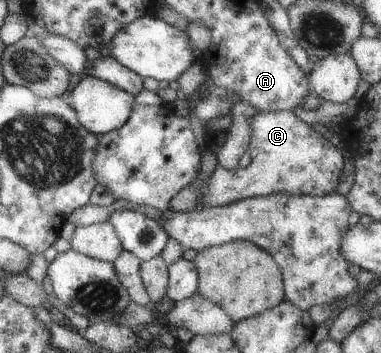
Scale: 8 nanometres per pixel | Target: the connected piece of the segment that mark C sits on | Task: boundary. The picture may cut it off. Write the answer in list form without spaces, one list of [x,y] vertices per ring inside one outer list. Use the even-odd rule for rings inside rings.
[[[293,111],[262,112],[250,117],[252,161],[245,168],[226,169],[216,165],[201,190],[205,208],[226,206],[246,197],[271,194],[324,196],[336,192],[344,166],[344,157],[321,133],[304,123]]]

